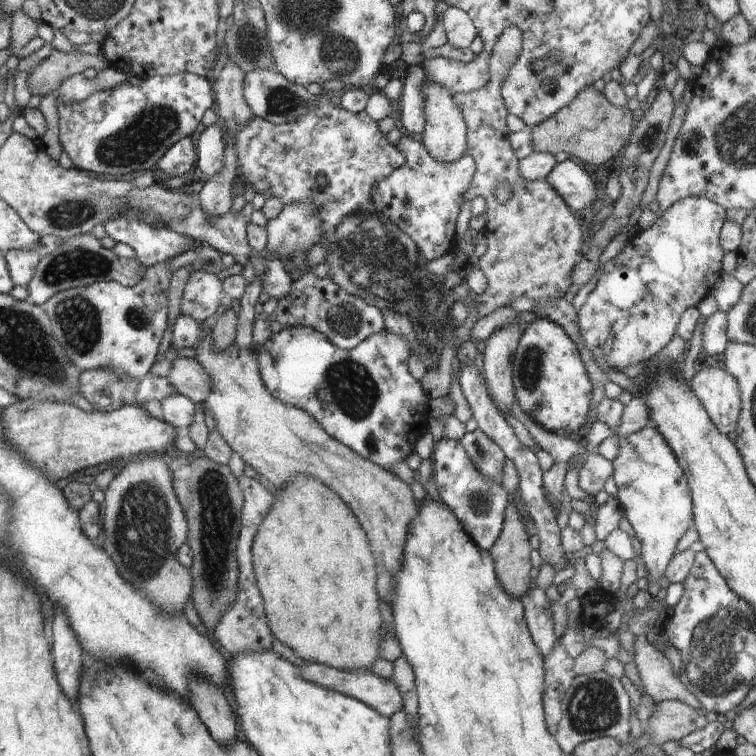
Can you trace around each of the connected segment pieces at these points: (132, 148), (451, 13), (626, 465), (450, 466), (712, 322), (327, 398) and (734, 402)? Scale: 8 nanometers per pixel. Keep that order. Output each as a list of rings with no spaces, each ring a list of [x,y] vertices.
[[[189,72],[164,77],[149,77],[148,79],[144,79],[140,86],[132,86],[125,81],[122,85],[116,86],[114,89],[98,92],[92,97],[87,97],[87,100],[73,103],[72,105],[64,105],[58,98],[57,101],[60,116],[60,145],[62,145],[62,150],[68,154],[72,163],[74,163],[75,169],[80,171],[90,171],[91,173],[94,173],[95,176],[98,174],[105,174],[106,176],[122,176],[132,174],[132,172],[145,173],[153,171],[156,169],[158,162],[164,157],[164,154],[176,144],[176,142],[182,140],[182,138],[190,137],[192,133],[196,131],[206,110],[215,108],[213,88],[210,86],[209,81],[205,77]]]
[[[449,6],[442,13],[442,24],[444,32],[446,32],[447,43],[454,46],[454,48],[462,48],[462,50],[469,48],[473,40],[478,36],[468,14],[455,7]]]
[[[654,426],[641,429],[630,436],[620,437],[620,454],[612,460],[614,482],[618,487],[617,500],[625,513],[626,520],[632,525],[635,536],[642,544],[640,557],[648,571],[648,593],[657,598],[662,594],[659,580],[665,577],[670,560],[675,556],[676,546],[689,528],[695,528],[693,501],[684,470],[672,452],[672,448],[664,441],[664,436]]]
[[[443,437],[433,451],[433,477],[441,502],[452,512],[474,543],[489,552],[503,530],[505,511],[509,504],[508,492],[502,488],[501,482],[488,482],[476,470],[460,441]]]
[[[716,310],[714,314],[706,318],[702,326],[701,358],[707,356],[718,356],[726,350],[727,340],[727,313]]]
[[[296,326],[275,328],[274,333],[268,338],[268,341],[263,344],[261,352],[257,354],[257,360],[260,379],[272,397],[275,397],[279,402],[298,406],[298,408],[304,410],[318,421],[330,437],[348,446],[353,452],[356,452],[364,459],[370,460],[370,462],[376,464],[379,468],[388,470],[392,464],[400,461],[404,462],[404,458],[408,454],[414,453],[416,442],[423,434],[429,431],[428,401],[430,398],[424,393],[421,382],[412,378],[410,372],[408,372],[408,358],[411,355],[412,350],[410,350],[410,344],[408,344],[402,336],[392,334],[392,332],[388,332],[386,329],[383,332],[376,332],[373,336],[366,338],[361,344],[358,344],[358,347],[346,351],[337,348],[326,336],[321,335],[320,332],[306,326]]]
[[[715,364],[704,370],[698,367],[690,386],[716,429],[733,436],[741,410],[741,393],[736,380],[721,365]]]

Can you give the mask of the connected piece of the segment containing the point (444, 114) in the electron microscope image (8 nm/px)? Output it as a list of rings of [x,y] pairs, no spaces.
[[[425,74],[422,82],[422,94],[424,94],[424,112],[426,112],[426,128],[422,134],[422,144],[428,154],[440,162],[440,164],[452,164],[456,160],[460,160],[462,154],[467,149],[467,130],[462,118],[462,112],[458,108],[458,104],[452,98],[446,88],[440,88],[440,84],[432,84]]]

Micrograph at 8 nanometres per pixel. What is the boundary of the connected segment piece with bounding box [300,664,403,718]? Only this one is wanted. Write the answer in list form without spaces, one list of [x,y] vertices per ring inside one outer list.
[[[308,664],[308,666],[302,666],[300,670],[301,676],[306,681],[354,698],[366,704],[369,708],[376,710],[382,717],[390,718],[395,713],[403,711],[401,693],[392,679],[380,678],[366,669],[361,671],[342,671],[336,668],[328,668],[324,664]]]

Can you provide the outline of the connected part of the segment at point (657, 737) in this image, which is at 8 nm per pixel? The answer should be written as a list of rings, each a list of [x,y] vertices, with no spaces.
[[[666,700],[654,704],[654,713],[650,720],[648,720],[646,724],[642,724],[642,735],[644,735],[646,731],[649,731],[653,735],[650,743],[661,745],[667,741],[680,741],[682,738],[705,728],[708,724],[709,722],[705,716],[698,714],[698,712],[689,705],[681,701]]]

